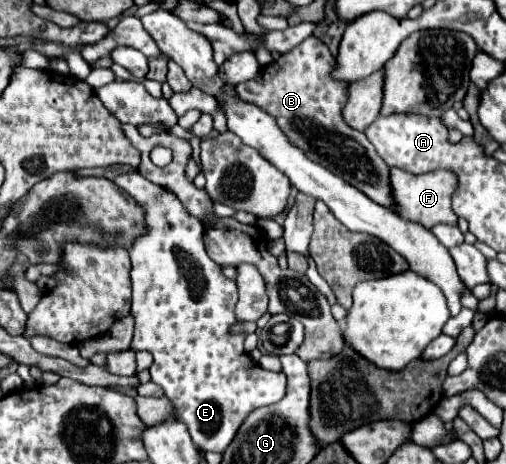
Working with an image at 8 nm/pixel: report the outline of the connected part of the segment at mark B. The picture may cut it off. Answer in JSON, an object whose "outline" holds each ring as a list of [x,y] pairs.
{"outline":[[[317,37],[305,39],[301,45],[293,47],[277,61],[261,67],[257,79],[239,83],[235,87],[243,101],[249,101],[277,119],[281,131],[289,141],[301,147],[309,159],[331,169],[347,183],[363,191],[375,203],[391,209],[393,191],[389,191],[389,165],[377,155],[375,147],[361,133],[351,129],[341,115],[347,103],[349,83],[331,77],[335,67],[335,57],[329,53],[327,45]]]}

